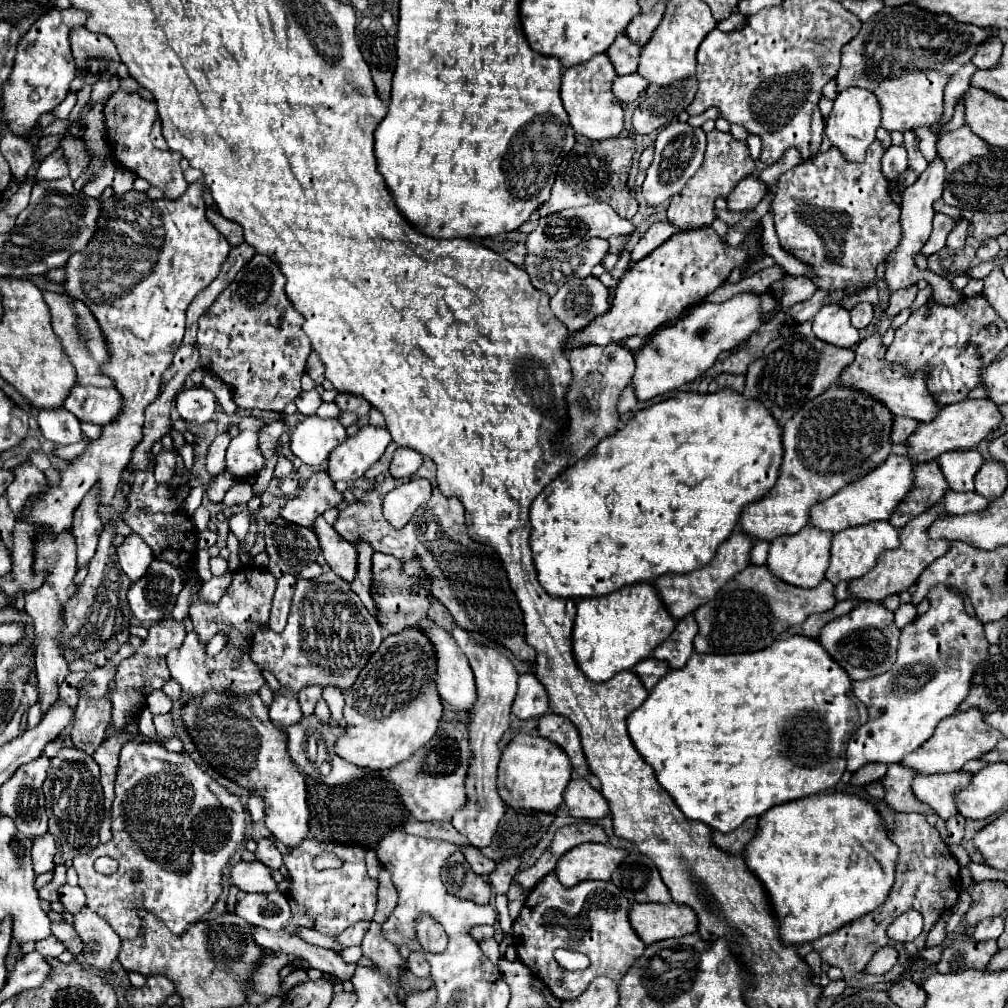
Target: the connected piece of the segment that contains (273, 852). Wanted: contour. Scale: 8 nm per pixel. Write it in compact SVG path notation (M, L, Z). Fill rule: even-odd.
M257 839L257 851L255 851L257 861L261 861L263 865L267 865L269 869L279 869L283 863L283 855L279 853L279 849L269 841L269 839Z

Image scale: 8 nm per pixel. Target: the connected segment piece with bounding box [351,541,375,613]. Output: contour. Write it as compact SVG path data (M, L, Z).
M355 543L357 549L357 575L351 581L351 589L359 595L359 599L363 601L363 605L373 613L375 611L375 603L371 603L371 555L373 549L367 543Z

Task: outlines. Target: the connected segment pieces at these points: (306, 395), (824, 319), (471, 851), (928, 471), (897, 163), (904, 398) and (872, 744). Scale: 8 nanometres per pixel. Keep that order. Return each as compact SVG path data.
M313 389L313 391L301 391L299 399L295 399L295 405L297 405L297 411L301 415L315 415L315 411L319 409L321 405L321 395Z
M825 305L813 317L813 333L817 339L835 347L853 347L859 343L859 331L849 321L849 311L841 305Z
M461 847L461 853L465 855L465 859L467 859L467 863L471 865L471 869L475 871L475 873L479 873L479 875L489 875L493 869L495 869L495 861L491 861L491 859L487 859L481 851L477 851L475 847Z
M937 461L917 463L913 471L913 487L905 495L905 499L893 509L889 523L895 529L905 527L913 517L921 515L923 511L931 509L935 503L939 503L947 491L947 481L943 479L943 473L937 465Z
M891 145L883 155L883 175L891 181L897 181L897 177L907 169L907 151L905 147Z
M873 333L871 337L863 339L855 349L853 363L849 363L839 375L839 385L851 387L855 391L863 391L865 395L883 403L893 415L905 415L917 421L931 421L937 415L939 405L935 403L935 399L931 399L923 375L907 375L907 371L903 371L901 367L887 363L883 355L885 355L885 347L881 345L879 335Z
M933 585L927 593L927 601L931 603L929 611L925 615L915 617L909 625L901 629L899 647L897 647L897 661L893 663L891 671L855 681L853 693L859 701L867 707L867 723L861 725L849 745L847 745L847 771L855 773L865 763L899 763L907 753L915 751L925 739L929 739L937 727L937 723L949 715L953 715L959 707L959 703L967 697L971 689L971 677L975 671L975 665L987 659L987 639L983 633L983 625L979 619L969 617L963 609L963 597L953 591L949 585Z

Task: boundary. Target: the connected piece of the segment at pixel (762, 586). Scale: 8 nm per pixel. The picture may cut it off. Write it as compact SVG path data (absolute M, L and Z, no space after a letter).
M747 565L723 585L713 601L693 613L699 625L693 647L697 653L753 653L771 645L787 627L801 625L811 613L829 611L833 605L833 585L827 579L815 589L799 589L775 579L765 565Z

